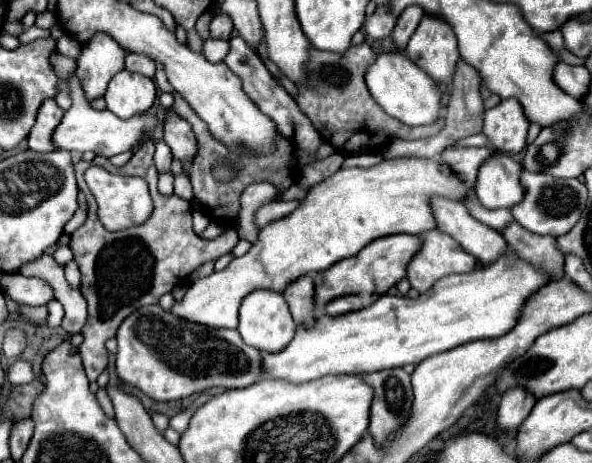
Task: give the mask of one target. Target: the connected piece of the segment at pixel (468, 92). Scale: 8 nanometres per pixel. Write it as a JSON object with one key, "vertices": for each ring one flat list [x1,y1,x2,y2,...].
{"vertices":[[460,59,456,63,456,73,452,77,452,93,450,93,450,101,446,107,446,125,444,129,426,141,402,141,396,139,392,145,388,145,384,157,434,157,436,153,440,153,444,147,456,143,458,139,464,139,468,135,476,135,482,131,482,121,484,121,484,103,482,103,482,95,480,95,480,75,478,71,468,65,464,59]]}

